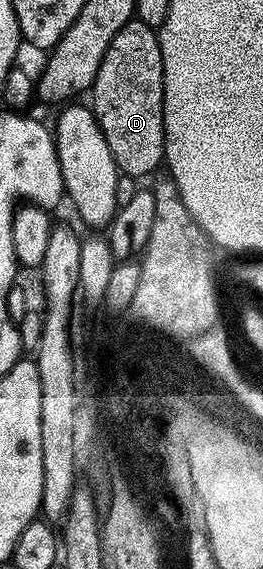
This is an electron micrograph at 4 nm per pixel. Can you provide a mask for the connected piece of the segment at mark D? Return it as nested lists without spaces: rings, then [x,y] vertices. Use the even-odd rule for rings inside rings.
[[[134,19],[115,37],[91,90],[91,107],[124,176],[147,177],[165,158],[165,68],[158,32]]]

